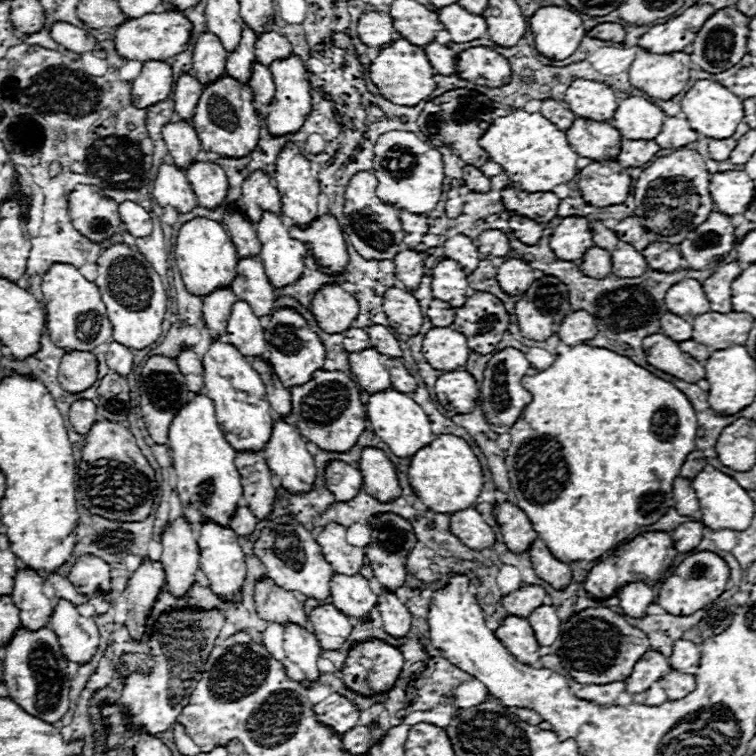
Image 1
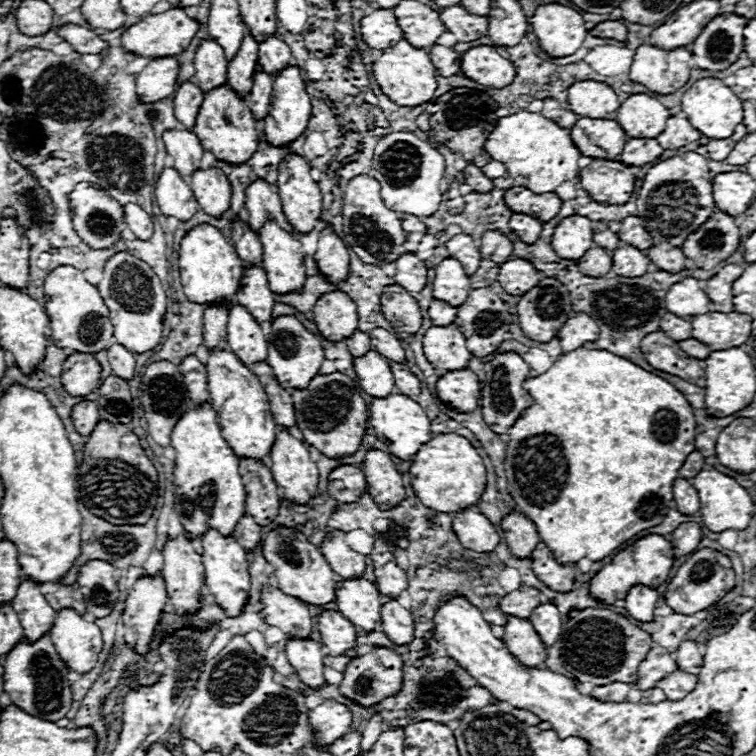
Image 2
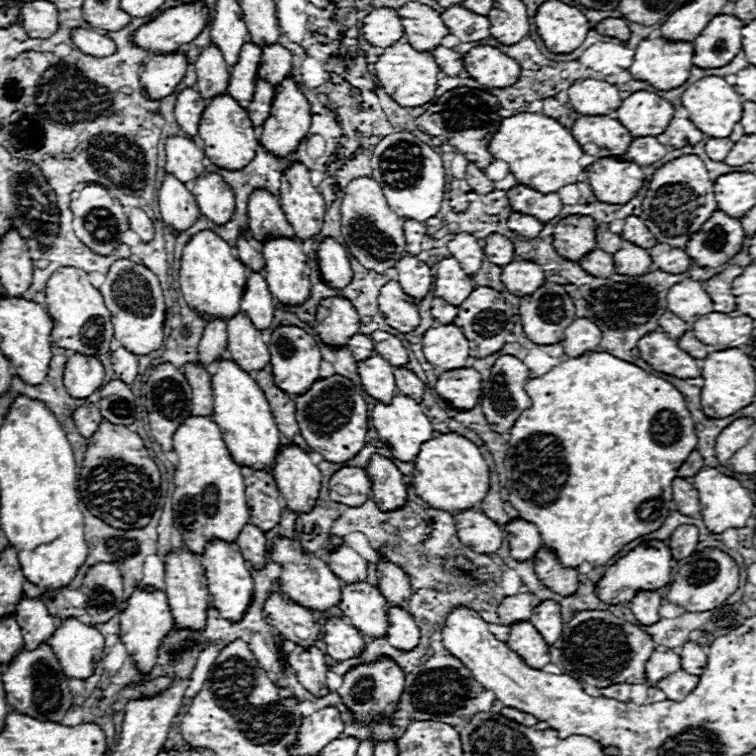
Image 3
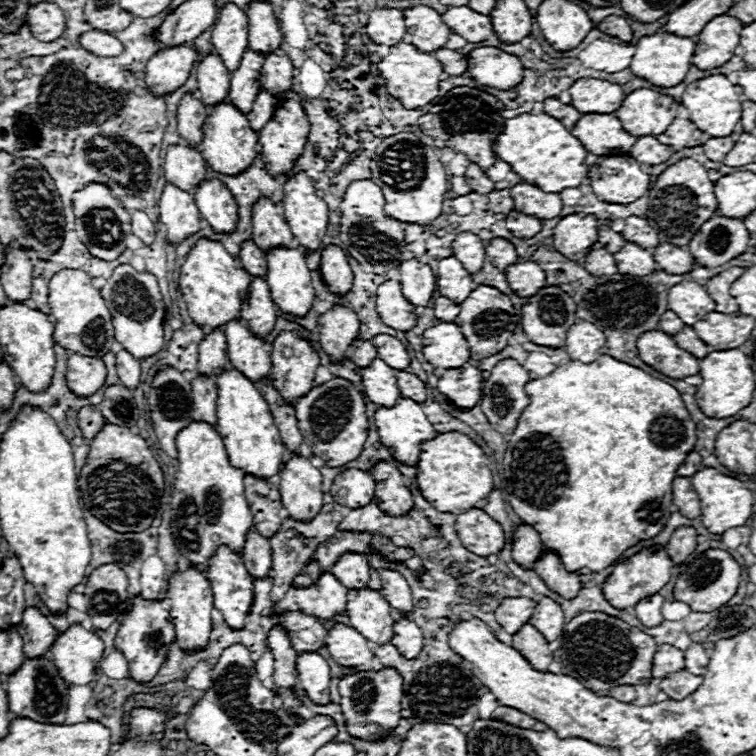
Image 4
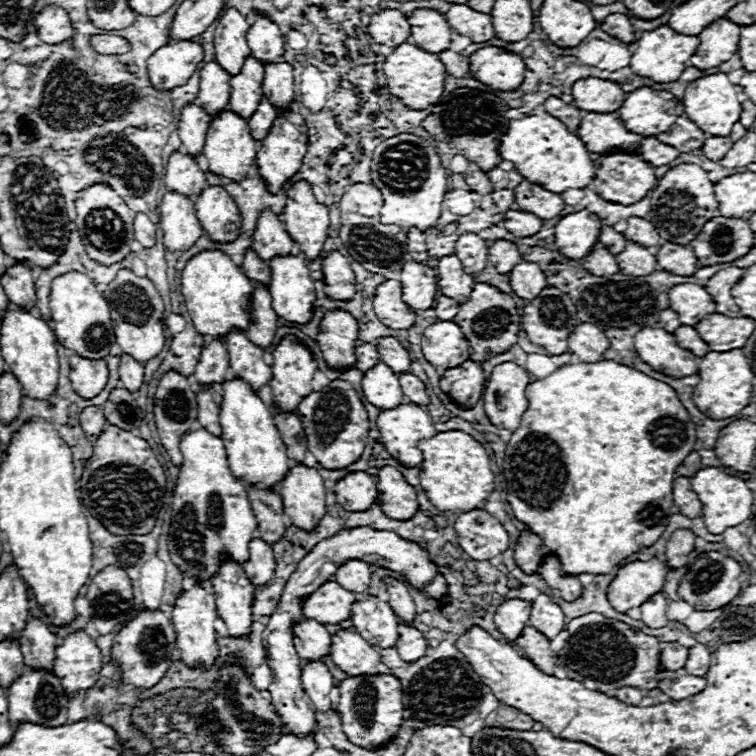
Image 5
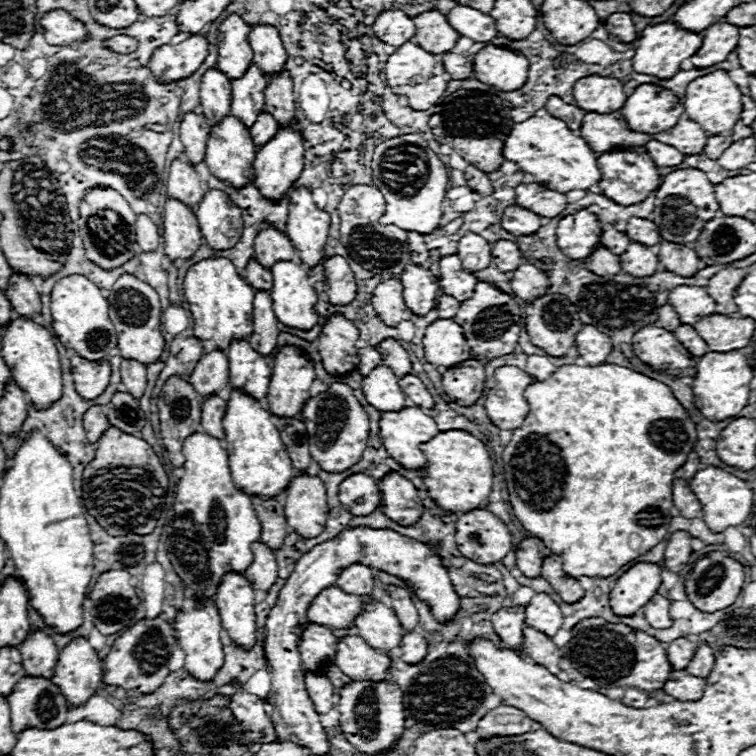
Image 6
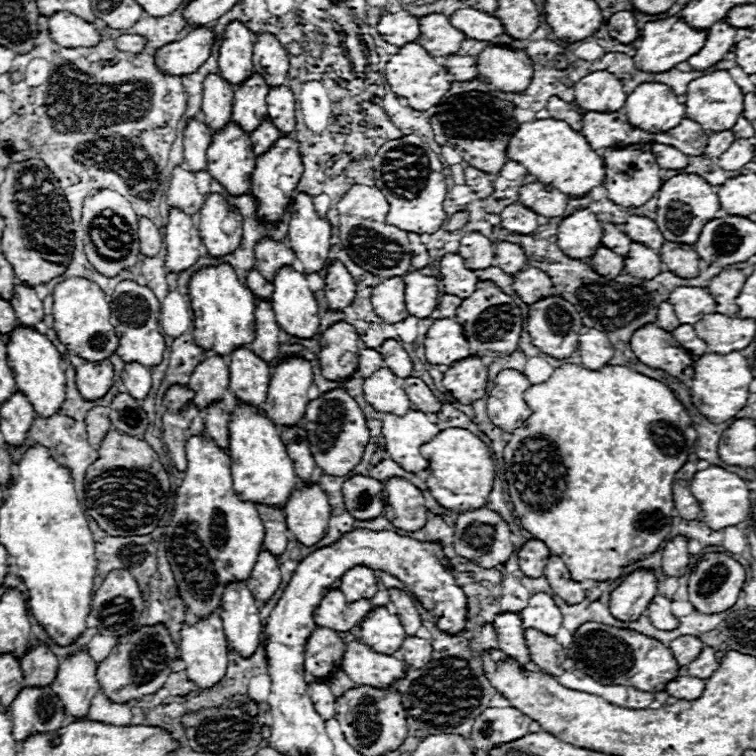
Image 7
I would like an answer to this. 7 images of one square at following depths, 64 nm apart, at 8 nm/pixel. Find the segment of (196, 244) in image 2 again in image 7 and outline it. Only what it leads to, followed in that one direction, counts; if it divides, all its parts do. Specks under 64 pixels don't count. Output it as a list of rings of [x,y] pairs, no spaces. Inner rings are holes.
[[[228,264],[210,266],[196,272],[190,280],[190,304],[194,312],[194,338],[202,350],[212,350],[218,356],[230,356],[232,350],[248,346],[256,338],[252,292],[238,282],[236,272]]]

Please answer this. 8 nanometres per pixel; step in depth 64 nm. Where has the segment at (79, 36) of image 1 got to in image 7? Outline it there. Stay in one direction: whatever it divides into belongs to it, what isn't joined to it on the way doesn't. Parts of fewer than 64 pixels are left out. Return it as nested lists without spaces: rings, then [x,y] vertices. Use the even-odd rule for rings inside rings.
[[[124,34],[124,36],[120,36],[116,40],[116,46],[122,52],[134,52],[134,54],[138,54],[146,46],[146,38],[138,36],[138,34]]]

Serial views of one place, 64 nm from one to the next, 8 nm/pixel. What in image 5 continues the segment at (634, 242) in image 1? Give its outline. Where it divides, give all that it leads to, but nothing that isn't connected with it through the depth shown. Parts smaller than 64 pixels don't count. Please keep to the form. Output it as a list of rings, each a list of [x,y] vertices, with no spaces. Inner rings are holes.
[[[636,216],[628,218],[628,228],[624,230],[624,236],[632,242],[640,242],[640,246],[656,246],[656,244],[664,242],[658,236],[652,222],[648,222],[644,218],[636,218]]]

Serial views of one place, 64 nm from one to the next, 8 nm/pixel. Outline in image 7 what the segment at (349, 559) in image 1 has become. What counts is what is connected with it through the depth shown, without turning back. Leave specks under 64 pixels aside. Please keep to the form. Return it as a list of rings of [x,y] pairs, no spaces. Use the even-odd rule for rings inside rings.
[[[354,566],[342,576],[340,590],[344,590],[347,602],[356,602],[356,598],[374,598],[378,590],[378,580],[372,568],[366,566]]]

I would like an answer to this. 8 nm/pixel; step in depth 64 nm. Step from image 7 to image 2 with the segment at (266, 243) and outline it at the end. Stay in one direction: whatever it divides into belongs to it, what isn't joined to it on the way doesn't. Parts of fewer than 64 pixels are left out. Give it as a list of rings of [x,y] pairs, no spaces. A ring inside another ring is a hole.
[[[262,180],[252,182],[246,190],[246,216],[248,216],[246,222],[252,226],[252,230],[256,234],[260,232],[260,226],[264,226],[264,222],[268,222],[268,218],[276,220],[276,224],[282,230],[292,232],[292,226],[284,218],[276,188],[262,182]]]

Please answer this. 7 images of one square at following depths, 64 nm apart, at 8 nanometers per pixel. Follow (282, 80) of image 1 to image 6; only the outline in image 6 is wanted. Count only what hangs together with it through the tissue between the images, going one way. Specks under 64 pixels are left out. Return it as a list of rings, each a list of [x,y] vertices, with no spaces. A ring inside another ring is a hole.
[[[290,126],[290,128],[278,128],[276,136],[264,144],[254,160],[254,182],[256,186],[260,186],[260,194],[264,194],[264,198],[284,198],[288,194],[288,190],[292,188],[292,184],[300,178],[304,166],[304,142],[302,136]]]

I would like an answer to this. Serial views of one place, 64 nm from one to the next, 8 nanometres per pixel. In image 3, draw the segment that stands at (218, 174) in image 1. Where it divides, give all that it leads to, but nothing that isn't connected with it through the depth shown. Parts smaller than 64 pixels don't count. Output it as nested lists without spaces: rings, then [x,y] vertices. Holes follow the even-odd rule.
[[[216,172],[202,174],[200,178],[196,178],[192,194],[196,198],[196,204],[200,206],[200,214],[214,224],[222,226],[232,220],[234,194],[230,186],[222,180],[222,176],[218,176]]]

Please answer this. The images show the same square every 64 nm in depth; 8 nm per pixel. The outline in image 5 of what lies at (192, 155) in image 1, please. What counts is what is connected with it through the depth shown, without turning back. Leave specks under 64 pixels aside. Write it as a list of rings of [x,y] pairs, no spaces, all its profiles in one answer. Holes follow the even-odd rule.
[[[174,152],[166,166],[166,188],[184,194],[186,198],[196,198],[206,186],[206,176],[198,168],[196,158],[182,156]]]

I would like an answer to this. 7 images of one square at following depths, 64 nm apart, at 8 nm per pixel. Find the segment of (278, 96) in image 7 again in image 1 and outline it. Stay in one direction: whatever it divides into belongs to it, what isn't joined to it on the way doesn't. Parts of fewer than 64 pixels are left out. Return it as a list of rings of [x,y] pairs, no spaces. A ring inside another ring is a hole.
[[[266,32],[266,34],[258,36],[258,40],[256,40],[256,60],[270,66],[276,58],[288,58],[288,54],[292,54],[292,48],[290,48],[290,42],[282,34]]]

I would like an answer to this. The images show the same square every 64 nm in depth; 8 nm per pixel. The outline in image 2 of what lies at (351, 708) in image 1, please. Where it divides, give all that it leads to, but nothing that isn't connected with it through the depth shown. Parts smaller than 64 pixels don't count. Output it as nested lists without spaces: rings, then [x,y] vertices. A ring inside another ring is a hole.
[[[326,700],[318,708],[310,710],[308,722],[312,722],[312,730],[316,730],[316,746],[320,746],[320,742],[332,744],[342,738],[352,724],[352,716],[344,704]]]

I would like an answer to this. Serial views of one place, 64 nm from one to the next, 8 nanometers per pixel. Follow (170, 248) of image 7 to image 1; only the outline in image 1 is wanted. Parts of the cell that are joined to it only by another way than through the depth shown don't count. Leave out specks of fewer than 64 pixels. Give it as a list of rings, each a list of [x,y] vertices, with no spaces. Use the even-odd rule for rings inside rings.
[[[162,164],[158,170],[158,176],[154,180],[154,198],[156,202],[164,206],[172,206],[176,212],[190,212],[198,206],[198,198],[192,192],[190,182],[186,180],[184,170],[180,170],[174,164]]]

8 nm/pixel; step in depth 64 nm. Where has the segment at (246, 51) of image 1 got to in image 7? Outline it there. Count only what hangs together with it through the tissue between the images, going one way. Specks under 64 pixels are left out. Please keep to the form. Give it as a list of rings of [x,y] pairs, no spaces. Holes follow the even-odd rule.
[[[252,74],[238,90],[234,92],[234,106],[232,106],[232,120],[244,130],[252,132],[260,122],[268,116],[268,96],[270,86],[264,82],[260,74]]]

